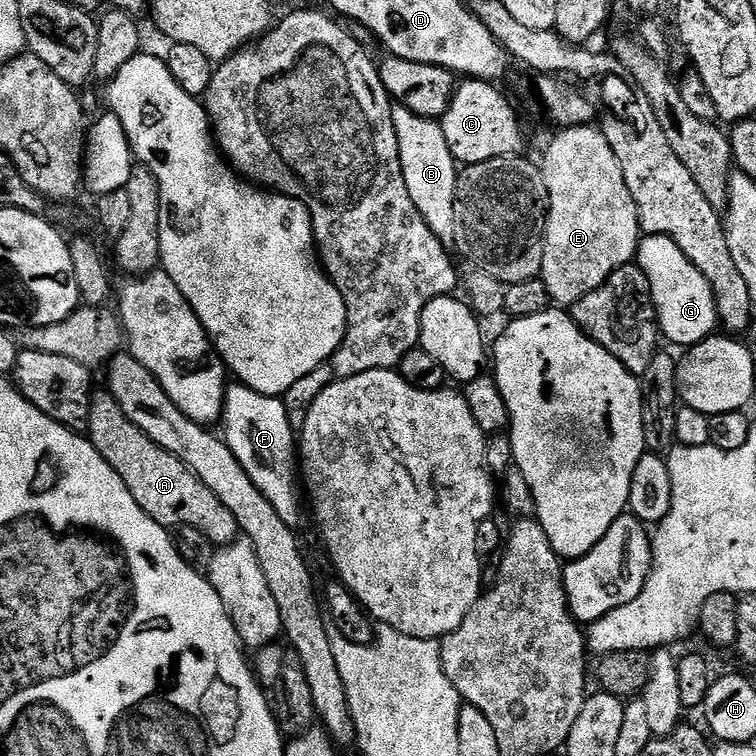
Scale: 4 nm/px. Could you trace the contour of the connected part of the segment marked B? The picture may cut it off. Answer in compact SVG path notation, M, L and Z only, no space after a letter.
M396 106L392 109L392 131L399 179L406 182L406 190L426 226L430 226L430 230L445 246L451 245L454 238L454 194L458 165L450 154L450 146L446 146L446 134L442 134L440 121L422 118L409 108Z

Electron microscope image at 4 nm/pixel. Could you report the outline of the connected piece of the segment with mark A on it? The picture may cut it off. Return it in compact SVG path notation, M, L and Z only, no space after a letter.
M107 390L93 391L90 402L90 418L86 429L87 439L110 462L110 466L126 482L126 490L134 494L134 502L146 510L154 522L158 522L163 528L175 530L178 528L193 528L202 534L206 534L208 541L213 546L223 546L232 543L240 532L238 522L218 498L192 473L174 454L162 450L126 414L122 414L122 406L113 398Z

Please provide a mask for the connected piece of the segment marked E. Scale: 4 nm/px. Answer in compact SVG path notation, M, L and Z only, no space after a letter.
M581 126L579 128L566 128L557 131L557 133L557 136L549 142L548 149L544 152L544 164L542 163L544 181L548 191L548 218L544 222L544 253L542 254L542 270L540 271L539 279L543 280L549 297L555 303L556 300L560 303L557 305L571 306L577 304L586 294L590 294L590 290L598 290L598 286L602 286L602 282L606 282L606 278L610 278L610 274L614 274L614 270L618 270L622 266L635 261L636 249L638 247L638 221L635 215L632 214L628 214L628 216L604 216L604 164L611 165L613 158L610 142L606 142L604 133L600 131L599 127Z

